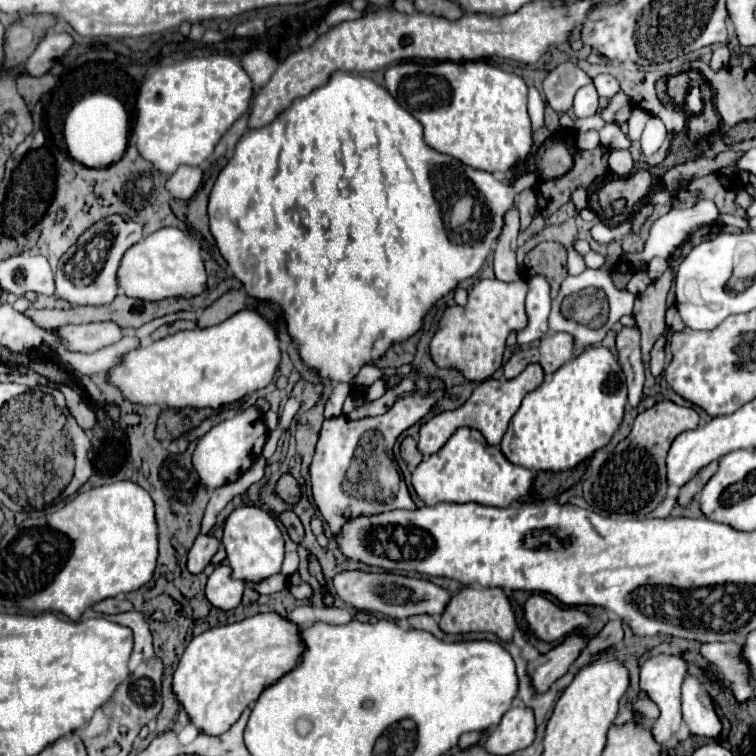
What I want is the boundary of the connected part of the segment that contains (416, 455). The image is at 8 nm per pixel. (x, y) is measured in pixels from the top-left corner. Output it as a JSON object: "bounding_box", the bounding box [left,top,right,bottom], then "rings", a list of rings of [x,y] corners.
{"bounding_box":[401,436,423,470],"rings":[[[407,436],[407,438],[401,442],[401,458],[403,458],[405,464],[409,466],[409,470],[413,470],[413,468],[423,460],[421,452],[417,450],[417,442],[415,442],[411,436]]]}

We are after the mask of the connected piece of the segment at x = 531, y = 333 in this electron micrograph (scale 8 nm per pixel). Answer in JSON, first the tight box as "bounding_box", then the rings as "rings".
{"bounding_box":[517,276,551,344],"rings":[[[535,276],[529,280],[527,292],[527,326],[517,334],[519,344],[529,344],[539,340],[547,334],[547,318],[551,310],[551,296],[549,296],[549,282],[545,276]]]}

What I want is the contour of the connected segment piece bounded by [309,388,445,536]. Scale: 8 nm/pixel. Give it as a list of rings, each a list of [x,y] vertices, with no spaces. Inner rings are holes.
[[[441,388],[425,396],[403,396],[381,416],[367,416],[351,422],[345,418],[323,420],[317,452],[309,466],[309,482],[313,502],[317,502],[317,508],[327,520],[333,536],[341,530],[345,518],[387,512],[395,508],[415,508],[405,488],[405,482],[397,472],[397,462],[393,458],[381,460],[381,442],[395,442],[403,430],[421,420],[443,396],[445,390]]]

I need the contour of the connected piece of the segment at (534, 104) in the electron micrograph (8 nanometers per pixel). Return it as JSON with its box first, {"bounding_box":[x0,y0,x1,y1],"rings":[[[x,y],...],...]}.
{"bounding_box":[529,88,545,132],"rings":[[[529,88],[529,116],[531,116],[533,132],[537,132],[543,126],[543,110],[545,110],[545,104],[543,104],[537,88]]]}

